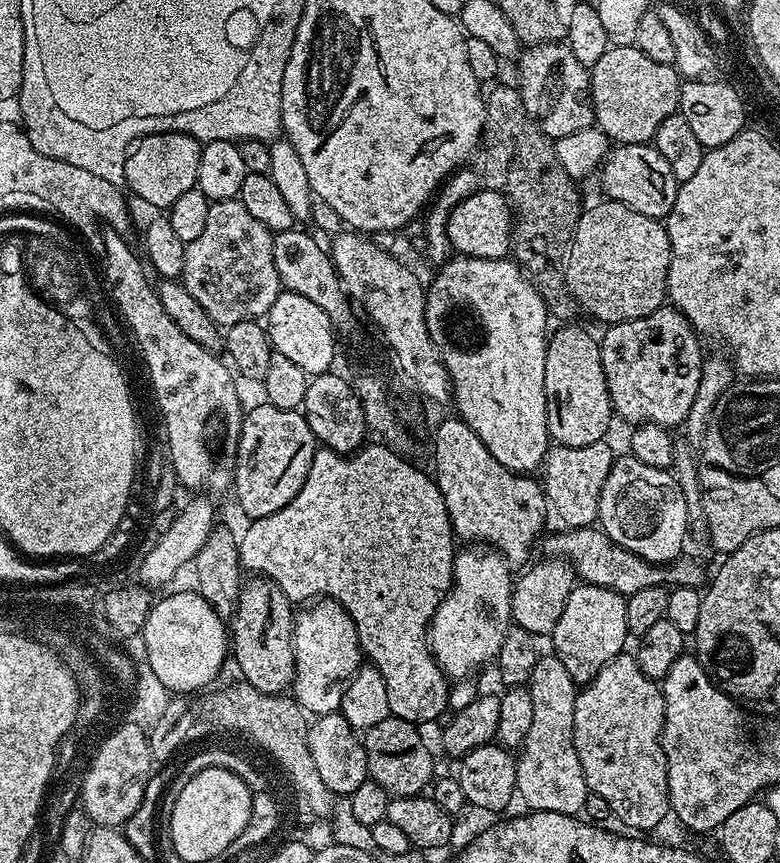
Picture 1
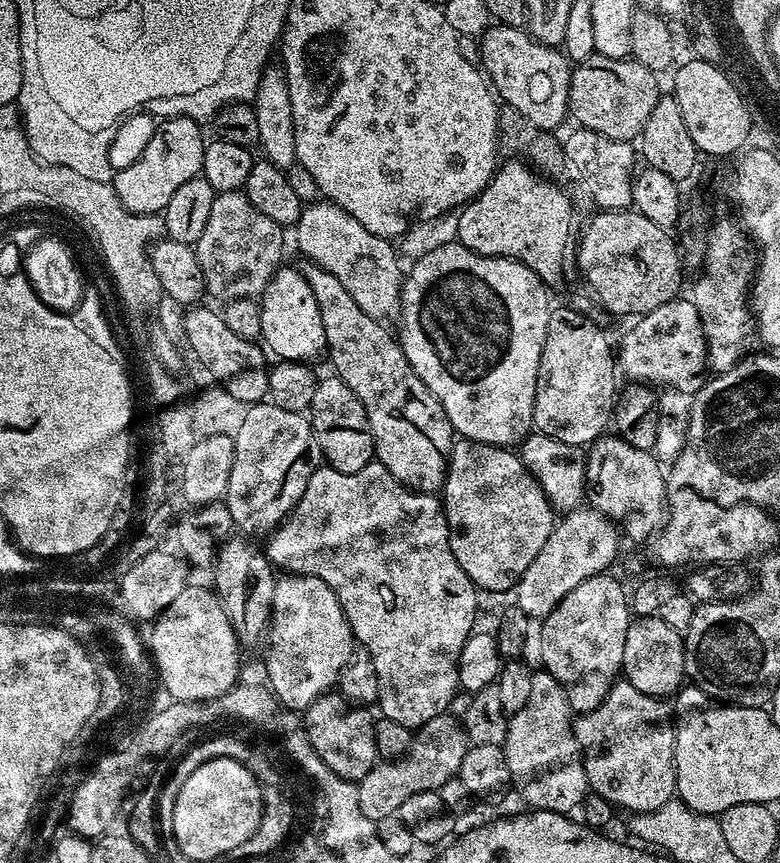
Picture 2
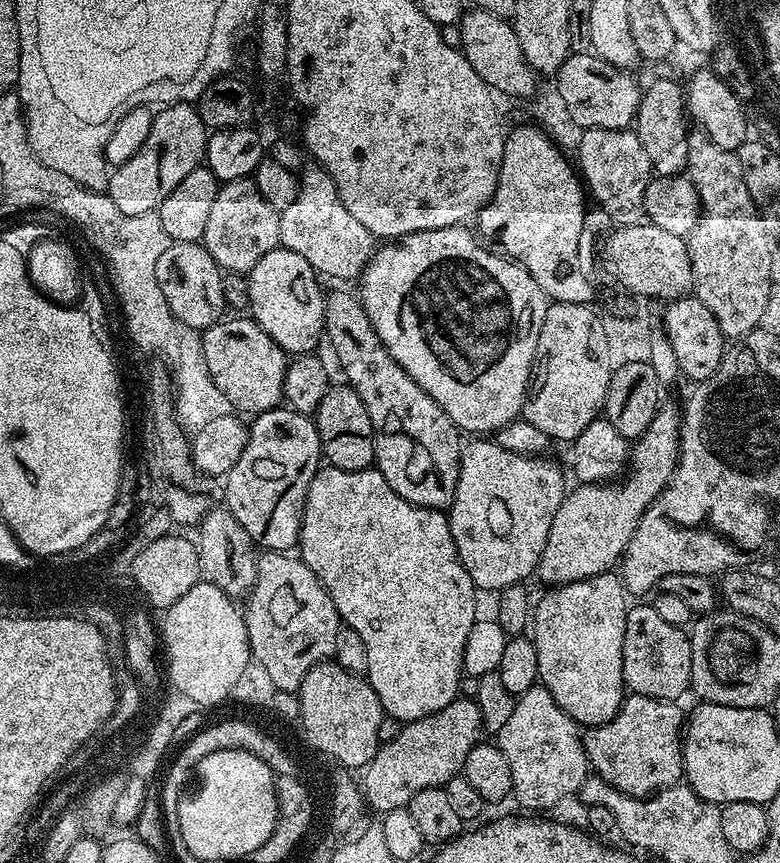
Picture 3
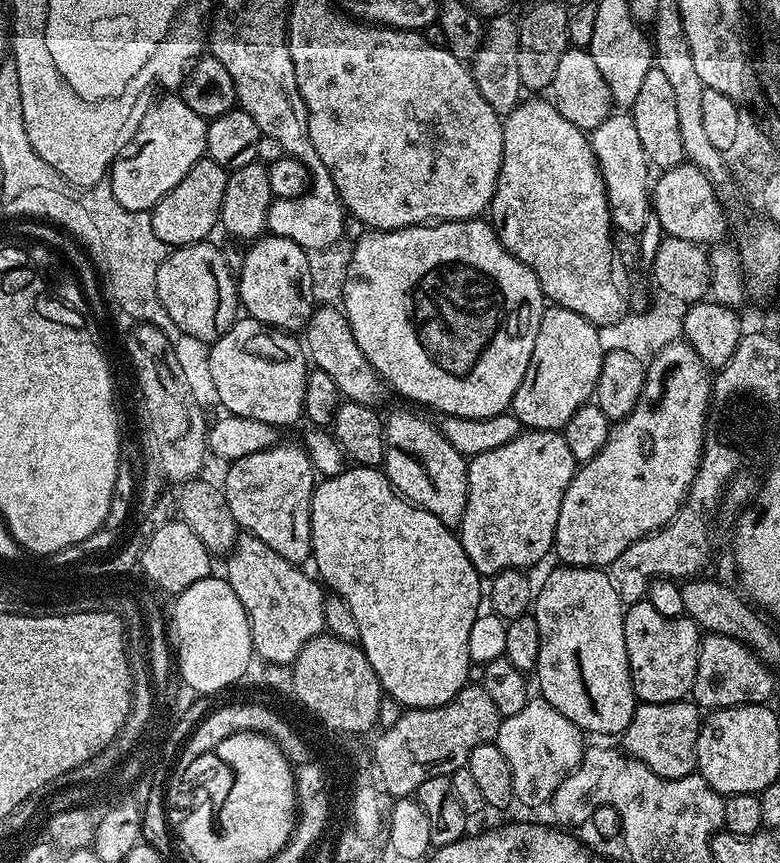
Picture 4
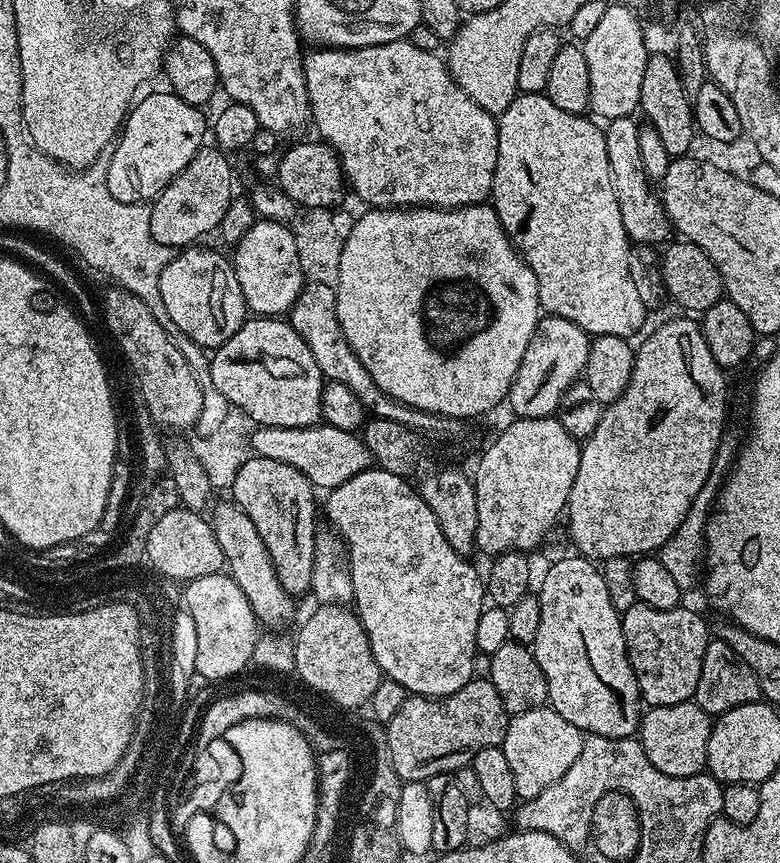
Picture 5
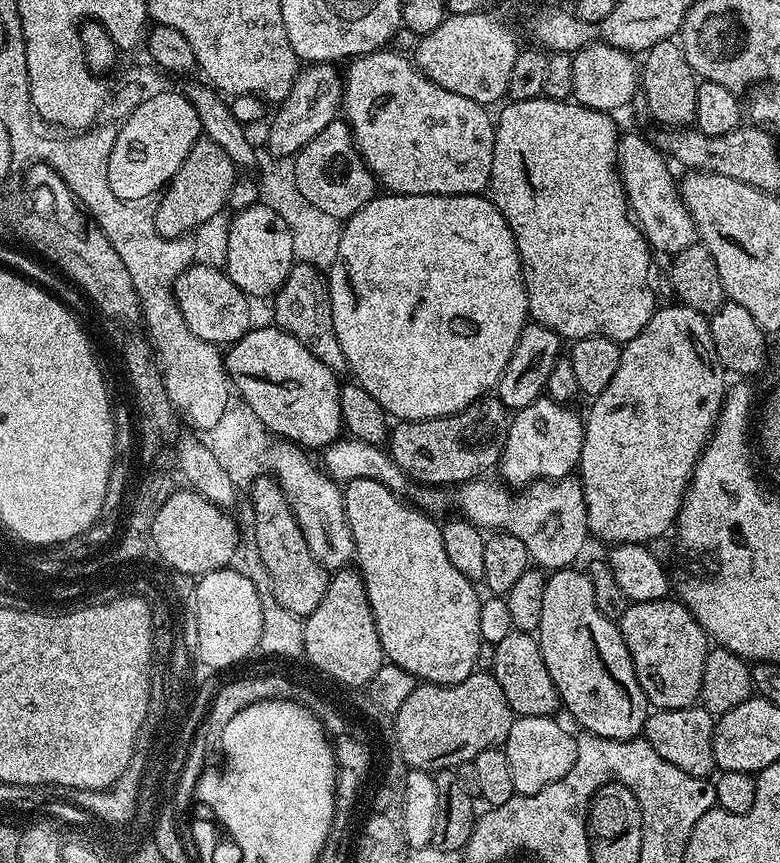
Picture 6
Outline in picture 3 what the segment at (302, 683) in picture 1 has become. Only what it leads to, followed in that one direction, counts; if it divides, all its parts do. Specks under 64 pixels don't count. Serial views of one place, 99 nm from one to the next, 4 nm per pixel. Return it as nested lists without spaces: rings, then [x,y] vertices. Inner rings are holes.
[[[261,551],[257,555],[256,584],[246,596],[248,605],[243,605],[244,625],[248,635],[248,651],[251,659],[262,664],[270,674],[270,681],[277,692],[299,693],[302,678],[315,664],[331,661],[336,655],[338,634],[342,621],[330,594],[320,579],[306,566],[299,555],[286,552]]]

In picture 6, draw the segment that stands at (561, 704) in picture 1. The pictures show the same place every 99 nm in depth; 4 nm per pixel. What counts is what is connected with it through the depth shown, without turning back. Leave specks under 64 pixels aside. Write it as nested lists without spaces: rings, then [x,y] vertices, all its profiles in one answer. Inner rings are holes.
[[[516,716],[513,719],[510,734],[504,740],[502,747],[506,759],[510,761],[510,775],[514,777],[516,795],[538,794],[538,790],[546,790],[546,786],[550,786],[550,782],[558,782],[558,778],[562,778],[566,774],[566,770],[570,770],[570,766],[574,766],[576,736],[568,733],[558,721],[559,719],[551,716]]]

